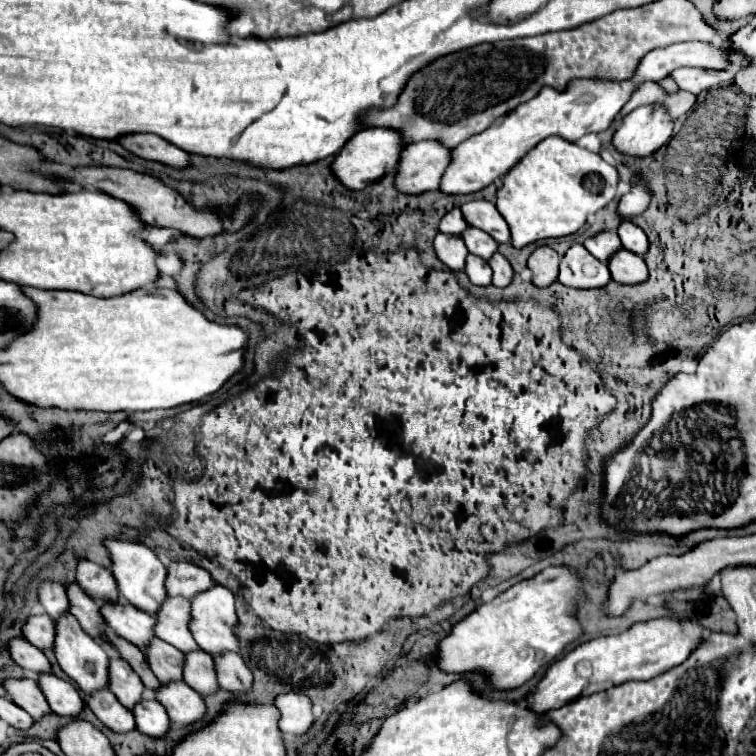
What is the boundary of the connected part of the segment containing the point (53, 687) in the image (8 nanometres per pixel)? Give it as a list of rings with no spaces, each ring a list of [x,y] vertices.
[[[53,673],[37,675],[37,683],[53,713],[61,717],[69,717],[69,719],[81,715],[85,701],[81,699],[81,695],[77,693],[77,689],[71,683],[55,677]]]

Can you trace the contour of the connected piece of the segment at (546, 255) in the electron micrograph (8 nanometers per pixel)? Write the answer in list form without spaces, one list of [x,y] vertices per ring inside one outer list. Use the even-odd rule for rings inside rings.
[[[537,247],[537,249],[531,253],[531,257],[529,257],[529,269],[531,269],[531,273],[533,273],[533,277],[531,277],[533,285],[537,285],[537,287],[547,287],[547,285],[553,283],[553,281],[557,279],[557,275],[559,275],[559,255],[557,255],[551,247]]]

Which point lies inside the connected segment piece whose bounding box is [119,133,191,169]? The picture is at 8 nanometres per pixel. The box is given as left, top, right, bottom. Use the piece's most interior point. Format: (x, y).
(146, 146)

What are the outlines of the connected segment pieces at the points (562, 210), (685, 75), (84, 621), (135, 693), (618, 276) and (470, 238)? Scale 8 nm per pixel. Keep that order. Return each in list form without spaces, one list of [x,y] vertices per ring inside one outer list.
[[[547,137],[525,153],[503,177],[497,189],[497,211],[511,229],[511,245],[521,249],[547,237],[575,233],[589,213],[603,209],[617,193],[617,169],[603,161],[599,153],[587,151],[561,137]]]
[[[679,67],[671,73],[679,89],[699,95],[701,91],[731,81],[733,71],[711,71],[711,69],[697,69],[697,67]]]
[[[67,583],[65,585],[69,601],[71,601],[71,609],[69,613],[81,623],[81,627],[95,637],[99,643],[103,643],[101,639],[101,629],[105,627],[105,621],[99,613],[99,603],[95,603],[95,599],[87,597],[87,593],[83,593],[83,589],[79,589],[77,583]]]
[[[113,657],[109,659],[109,691],[119,699],[121,705],[131,709],[135,703],[141,701],[143,683],[137,673],[131,671],[127,661]]]
[[[619,249],[615,257],[611,257],[611,263],[607,263],[611,279],[623,285],[635,285],[643,283],[647,279],[647,265],[643,257],[629,253],[627,249]]]
[[[473,227],[463,231],[461,239],[463,239],[467,251],[473,255],[479,255],[481,259],[489,259],[497,251],[497,241],[491,235],[487,235],[479,229],[473,229]]]

